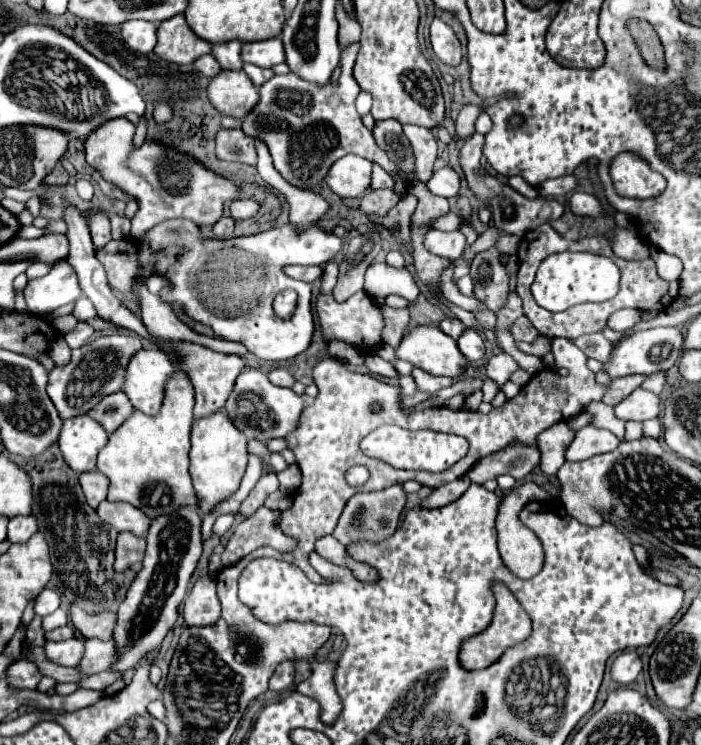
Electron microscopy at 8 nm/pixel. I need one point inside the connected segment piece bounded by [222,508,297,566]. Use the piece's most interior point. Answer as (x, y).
(263, 529)

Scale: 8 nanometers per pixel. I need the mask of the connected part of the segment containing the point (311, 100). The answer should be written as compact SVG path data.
M354 42L342 50L342 74L336 82L330 82L326 86L302 80L294 72L286 76L274 76L264 86L260 86L260 102L242 120L244 132L248 136L258 136L266 142L274 158L274 168L282 174L288 184L296 188L318 188L326 178L330 166L346 154L360 154L362 158L376 162L388 174L398 174L404 186L408 186L410 182L410 176L391 162L387 153L377 146L372 132L362 124L362 118L356 112L354 100L360 92L360 86L352 76L352 66L359 49L360 44Z

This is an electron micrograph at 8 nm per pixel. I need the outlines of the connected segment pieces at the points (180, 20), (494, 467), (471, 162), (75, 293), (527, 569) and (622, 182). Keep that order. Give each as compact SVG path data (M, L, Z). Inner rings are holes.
M178 14L158 26L158 44L154 52L174 64L192 64L196 58L212 52L212 44L198 38L186 24L184 14Z
M510 442L506 448L484 456L468 472L468 478L476 484L484 484L486 480L494 480L502 474L510 474L516 480L522 480L536 468L538 462L540 462L538 448L524 446L520 442Z
M478 132L474 136L470 136L462 150L460 150L460 166L466 174L466 180L472 188L472 192L478 196L478 200L482 204L488 204L488 208L492 210L492 228L496 228L498 232L506 232L506 234L516 234L516 236L522 236L526 234L528 230L548 222L548 220L554 220L554 218L560 218L562 212L564 212L564 204L560 204L558 200L548 200L548 198L524 198L520 196L516 190L512 190L508 184L504 182L498 182L496 178L492 178L490 174L484 174L480 172L480 156L482 152L476 156L476 150L482 150L484 146L484 136L478 136ZM492 204L492 206L490 206Z
M60 260L44 278L30 280L24 288L24 300L32 314L48 314L82 296L76 272L66 260Z
M526 482L522 486L518 486L518 488L512 488L510 494L504 496L504 502L500 506L498 520L496 520L496 524L498 524L498 548L500 548L500 556L502 556L504 564L516 576L520 576L520 578L530 578L530 576L534 576L534 574L540 572L540 566L544 564L544 558L542 558L544 550L542 550L540 540L536 538L536 534L532 534L524 524L518 522L518 514L520 514L520 510L528 502L532 502L532 500L548 500L548 498L550 498L550 494L544 488L540 488L536 482Z
M618 154L610 166L616 190L628 198L652 198L664 190L664 178L636 158L636 154Z

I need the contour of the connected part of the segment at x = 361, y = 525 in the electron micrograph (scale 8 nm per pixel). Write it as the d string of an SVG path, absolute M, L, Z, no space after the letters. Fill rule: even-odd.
M398 484L392 488L380 490L380 492L366 492L366 494L360 492L348 500L332 536L342 544L352 544L358 540L382 542L394 534L398 520L400 520L400 512L404 508L404 502L406 502L406 492Z

